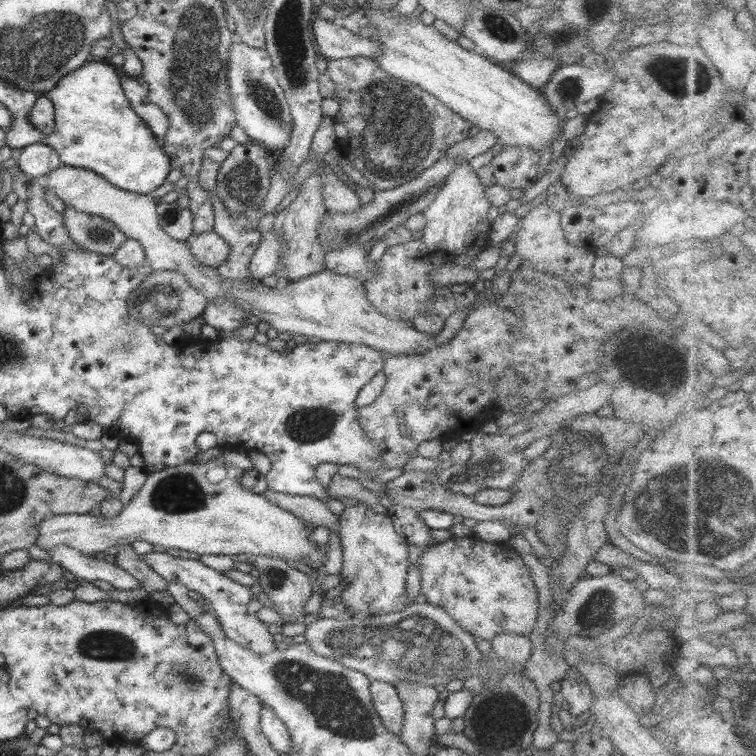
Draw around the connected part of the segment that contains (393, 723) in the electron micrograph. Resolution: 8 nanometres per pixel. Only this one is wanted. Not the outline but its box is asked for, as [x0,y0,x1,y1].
[368,681,403,736]

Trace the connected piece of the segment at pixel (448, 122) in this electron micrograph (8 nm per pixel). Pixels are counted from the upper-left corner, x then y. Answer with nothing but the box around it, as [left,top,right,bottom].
[326,56,469,191]

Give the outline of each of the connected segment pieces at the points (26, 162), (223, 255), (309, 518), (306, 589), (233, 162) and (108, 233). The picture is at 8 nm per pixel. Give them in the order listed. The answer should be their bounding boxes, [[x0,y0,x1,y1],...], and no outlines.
[[17,144,60,178],[184,232,229,267],[261,489,338,534],[250,555,313,624],[215,144,272,230],[61,206,126,255]]

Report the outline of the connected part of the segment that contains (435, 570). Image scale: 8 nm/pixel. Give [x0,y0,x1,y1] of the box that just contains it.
[416,536,537,640]

